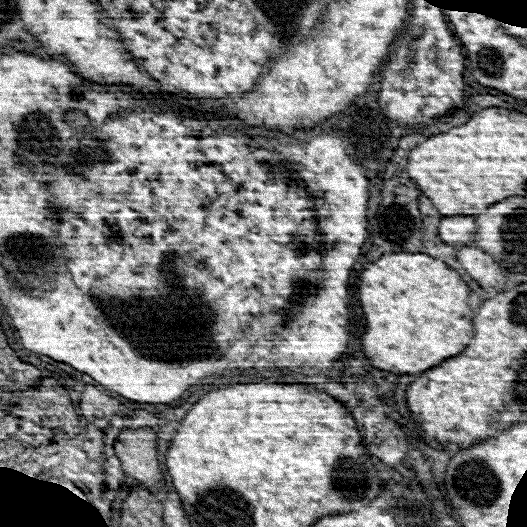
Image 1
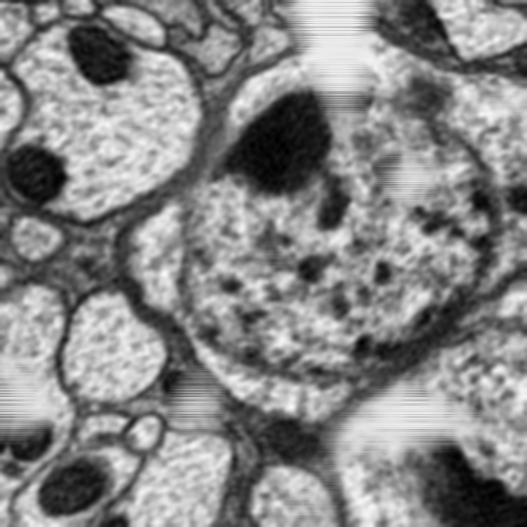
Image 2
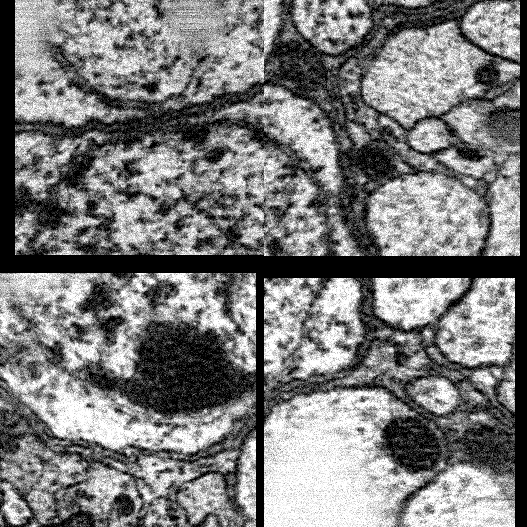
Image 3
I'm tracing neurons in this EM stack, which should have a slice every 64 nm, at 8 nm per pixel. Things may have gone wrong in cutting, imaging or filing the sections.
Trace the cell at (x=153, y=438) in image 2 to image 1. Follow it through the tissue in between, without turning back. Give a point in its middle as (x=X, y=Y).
(x=458, y=230)

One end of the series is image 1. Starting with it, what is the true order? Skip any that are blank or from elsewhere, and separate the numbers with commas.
1, 2, 3

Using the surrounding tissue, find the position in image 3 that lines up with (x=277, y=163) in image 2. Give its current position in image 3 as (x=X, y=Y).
(x=198, y=355)

